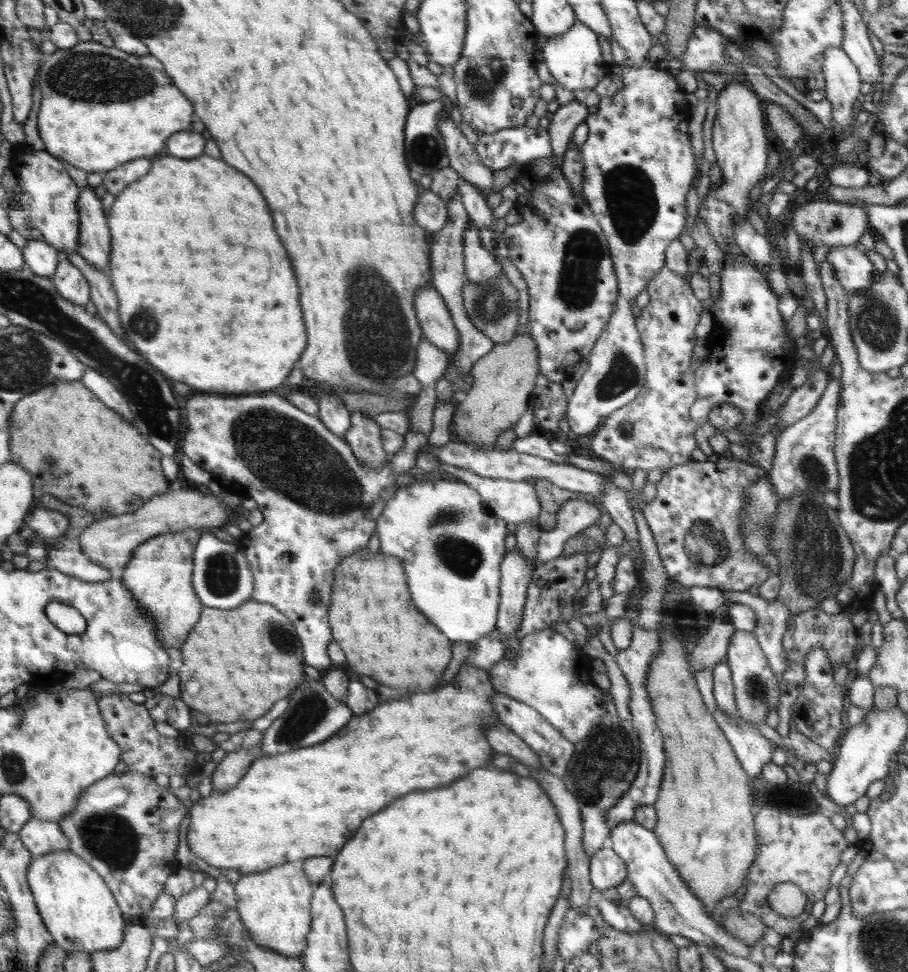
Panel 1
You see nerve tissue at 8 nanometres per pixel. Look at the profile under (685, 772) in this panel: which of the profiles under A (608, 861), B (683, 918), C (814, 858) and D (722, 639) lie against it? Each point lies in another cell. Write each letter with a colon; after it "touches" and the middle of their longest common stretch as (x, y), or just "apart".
A: apart
B: touches (679, 874)
C: touches (754, 824)
D: touches (688, 661)

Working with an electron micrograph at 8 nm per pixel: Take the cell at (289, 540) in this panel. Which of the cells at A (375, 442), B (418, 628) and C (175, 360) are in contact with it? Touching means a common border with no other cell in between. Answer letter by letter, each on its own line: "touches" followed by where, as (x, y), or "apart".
A: touches (362, 459)
B: touches (334, 581)
C: touches (251, 392)

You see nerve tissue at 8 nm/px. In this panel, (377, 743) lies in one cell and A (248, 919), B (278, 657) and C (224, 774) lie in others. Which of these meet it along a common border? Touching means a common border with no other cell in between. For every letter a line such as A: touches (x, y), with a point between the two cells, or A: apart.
A: touches (271, 868)
B: apart
C: touches (238, 780)

